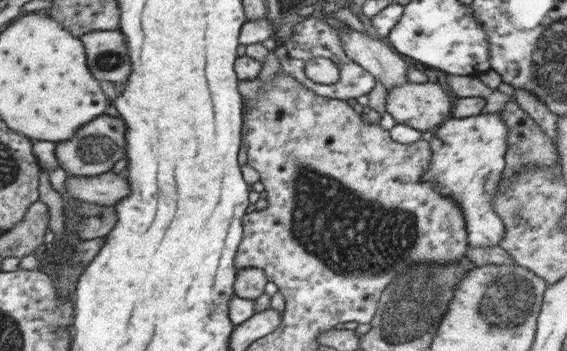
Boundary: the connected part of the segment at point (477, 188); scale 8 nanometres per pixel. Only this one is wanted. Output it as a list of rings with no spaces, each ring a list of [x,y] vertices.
[[[497,113],[478,114],[465,118],[447,119],[433,132],[429,143],[431,156],[427,181],[433,181],[435,190],[451,198],[461,208],[467,226],[469,246],[495,246],[503,241],[506,227],[491,208],[491,199],[497,193],[501,173],[505,169],[507,129]]]

